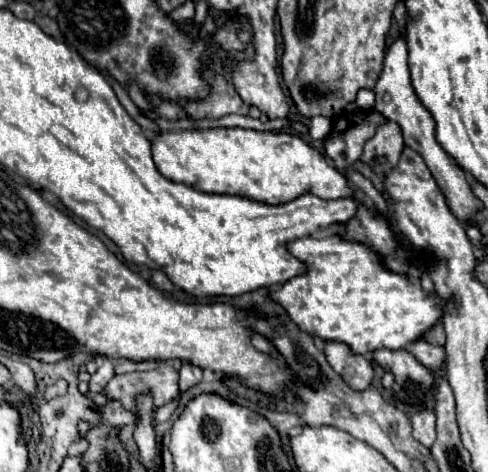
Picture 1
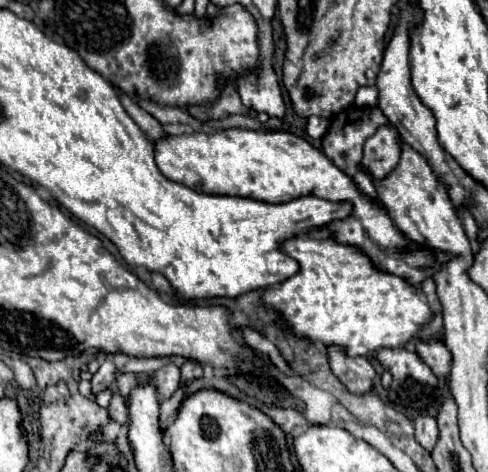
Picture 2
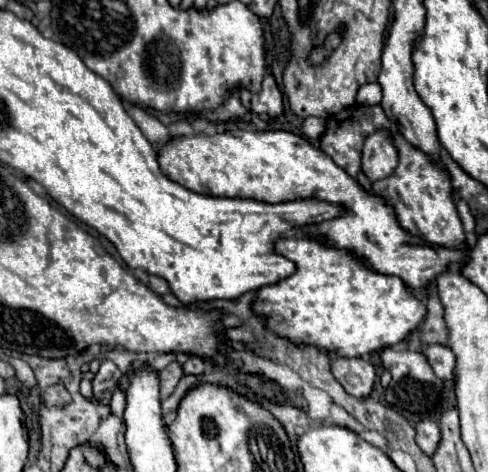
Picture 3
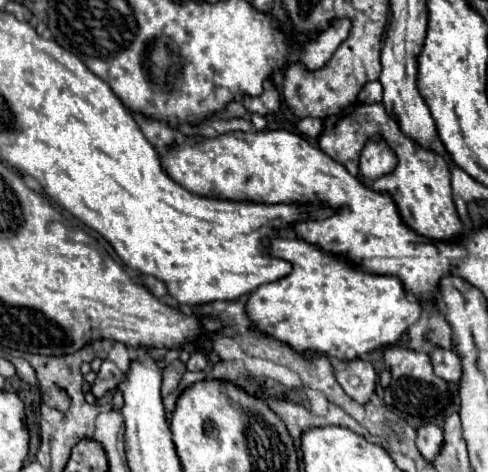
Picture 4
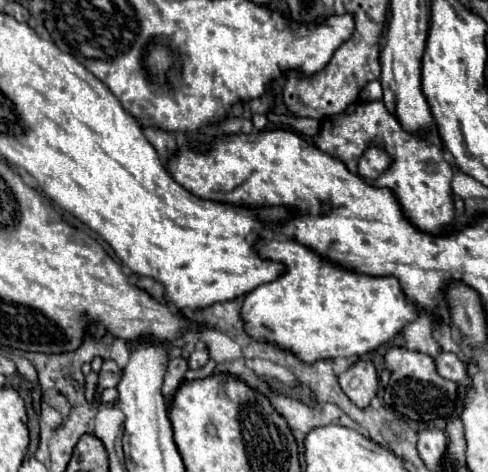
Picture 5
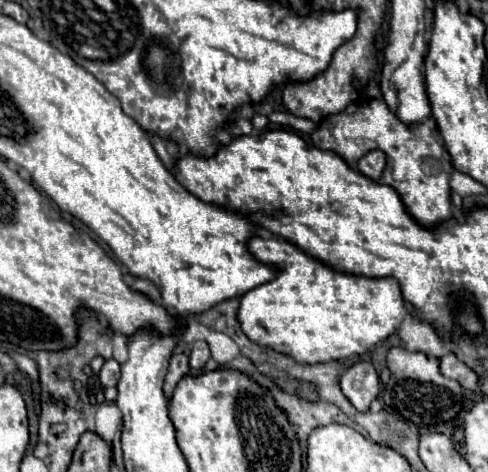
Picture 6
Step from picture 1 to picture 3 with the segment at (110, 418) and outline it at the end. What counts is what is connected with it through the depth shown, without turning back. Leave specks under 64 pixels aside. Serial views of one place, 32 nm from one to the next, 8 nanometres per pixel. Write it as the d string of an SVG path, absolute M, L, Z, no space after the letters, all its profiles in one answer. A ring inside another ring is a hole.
M118 387L114 391L109 403L110 410L123 420L124 408L126 406L125 394Z

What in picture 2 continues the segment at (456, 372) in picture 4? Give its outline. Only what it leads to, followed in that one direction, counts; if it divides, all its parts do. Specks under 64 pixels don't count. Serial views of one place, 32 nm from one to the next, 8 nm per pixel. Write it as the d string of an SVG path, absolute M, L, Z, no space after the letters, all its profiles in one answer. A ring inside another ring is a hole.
M418 342L416 344L416 352L420 352L420 358L432 368L432 372L440 380L448 380L450 378L452 354L450 354L450 350L442 342L432 342L432 344Z

